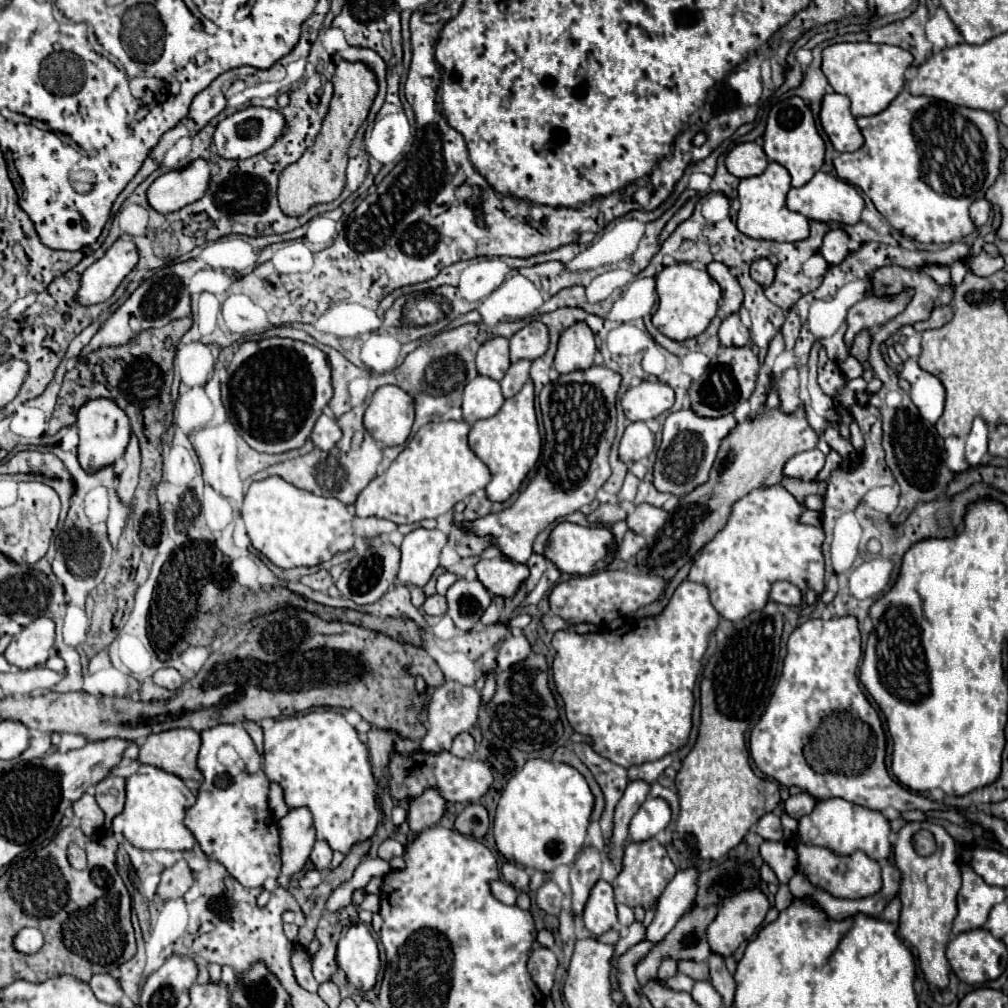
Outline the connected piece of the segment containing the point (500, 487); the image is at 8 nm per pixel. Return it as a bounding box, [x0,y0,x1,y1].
[469,381,541,501]

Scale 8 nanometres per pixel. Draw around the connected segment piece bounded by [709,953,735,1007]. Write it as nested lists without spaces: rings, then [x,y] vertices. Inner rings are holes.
[[[713,953],[709,957],[709,969],[711,969],[711,983],[721,993],[723,1005],[731,1007],[733,1005],[733,993],[735,993],[735,979],[727,971],[727,967],[723,963],[723,957],[719,957],[719,955]]]

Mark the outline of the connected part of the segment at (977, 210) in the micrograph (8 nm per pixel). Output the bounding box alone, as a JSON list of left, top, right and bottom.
[969,199,991,227]

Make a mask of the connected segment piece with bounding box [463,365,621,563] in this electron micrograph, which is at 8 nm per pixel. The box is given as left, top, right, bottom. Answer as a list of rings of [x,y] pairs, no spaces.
[[[589,367],[585,371],[573,371],[561,375],[555,383],[543,387],[539,395],[545,447],[543,461],[535,479],[517,497],[517,501],[473,523],[463,523],[465,529],[473,529],[479,535],[493,535],[495,545],[517,563],[525,563],[531,557],[531,545],[535,537],[559,517],[565,517],[595,499],[597,489],[611,475],[607,453],[615,439],[615,399],[621,385],[621,375],[609,367]]]

